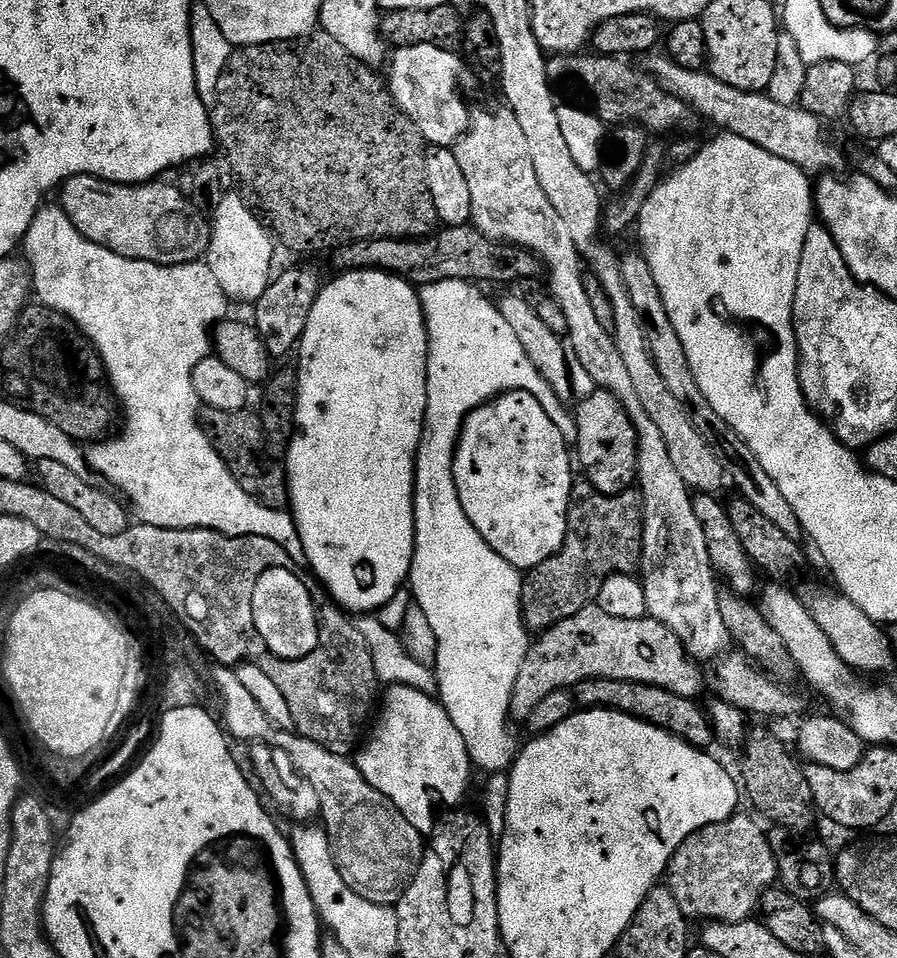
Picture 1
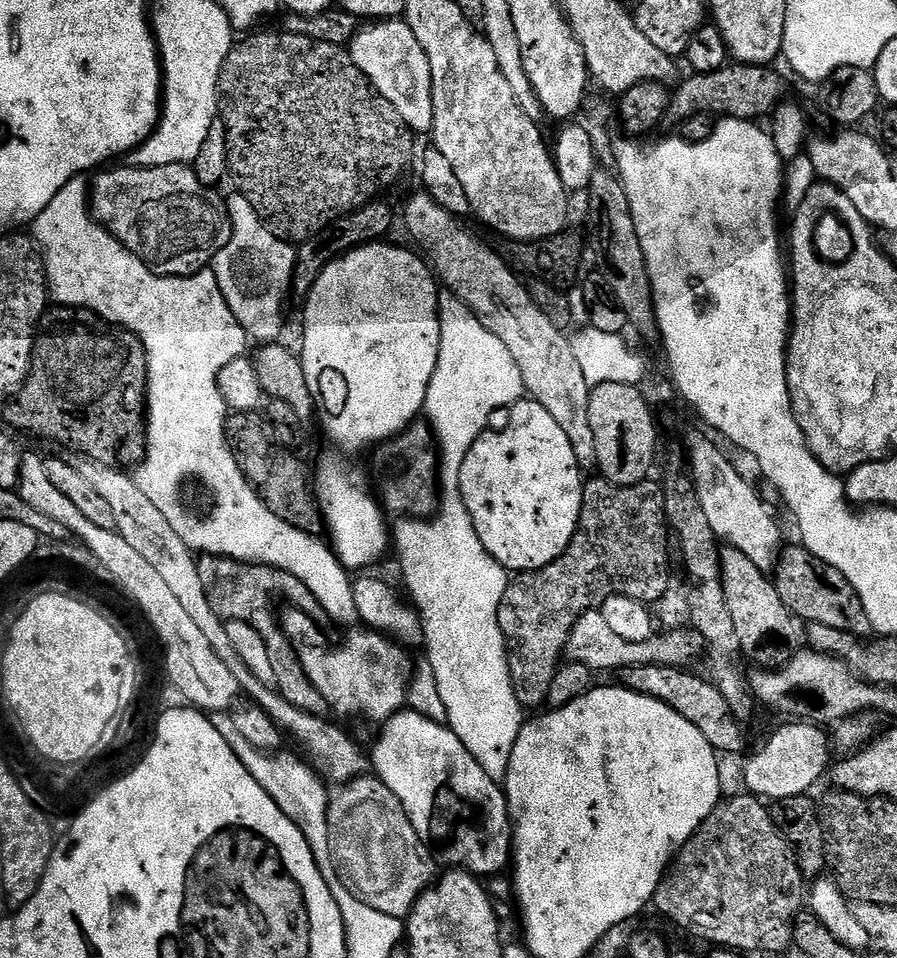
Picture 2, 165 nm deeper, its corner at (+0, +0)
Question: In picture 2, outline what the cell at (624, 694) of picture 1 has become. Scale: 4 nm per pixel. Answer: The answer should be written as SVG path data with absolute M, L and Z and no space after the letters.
M643 664L619 669L618 677L620 676L619 683L632 692L646 694L658 702L666 702L670 710L678 710L678 714L682 714L682 718L686 718L690 726L698 726L698 730L702 730L706 742L710 742L710 746L715 748L717 753L742 751L745 725L737 720L730 706L726 706L726 698L722 698L722 694L714 687L711 679L703 675L695 676L688 671L692 670L671 668L661 664Z

